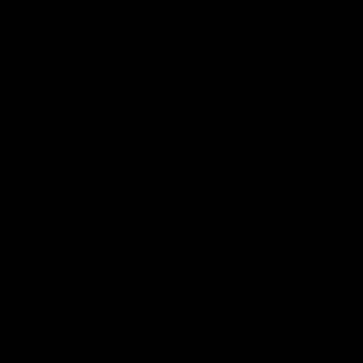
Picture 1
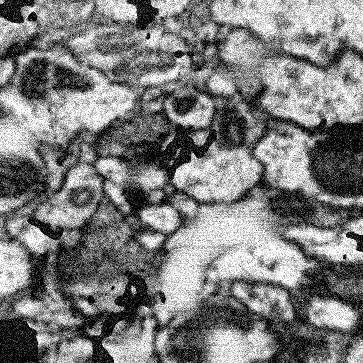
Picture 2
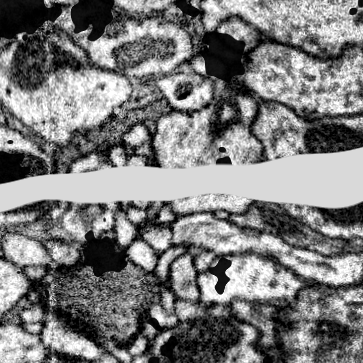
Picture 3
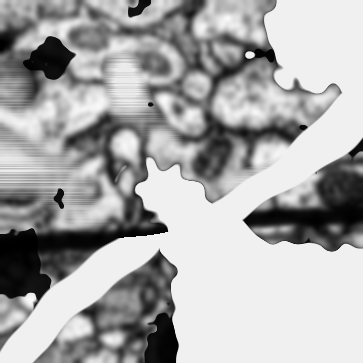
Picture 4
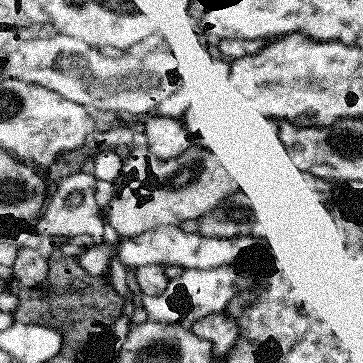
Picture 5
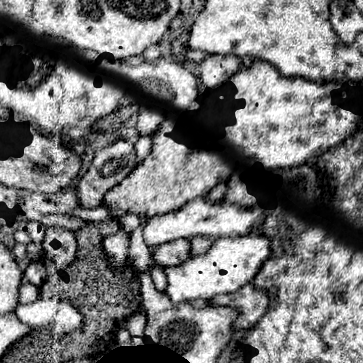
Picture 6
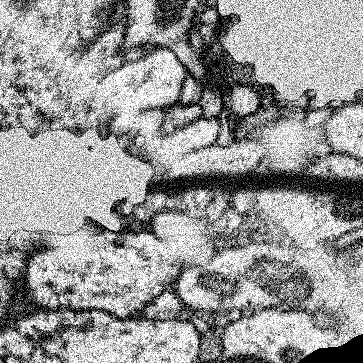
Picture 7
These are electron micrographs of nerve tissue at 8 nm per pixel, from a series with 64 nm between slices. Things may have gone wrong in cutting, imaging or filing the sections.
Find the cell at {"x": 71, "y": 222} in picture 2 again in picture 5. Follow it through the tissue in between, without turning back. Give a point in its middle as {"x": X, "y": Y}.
{"x": 73, "y": 210}

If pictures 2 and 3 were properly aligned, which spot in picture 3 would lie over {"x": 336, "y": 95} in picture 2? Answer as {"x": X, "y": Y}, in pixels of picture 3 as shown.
{"x": 335, "y": 85}

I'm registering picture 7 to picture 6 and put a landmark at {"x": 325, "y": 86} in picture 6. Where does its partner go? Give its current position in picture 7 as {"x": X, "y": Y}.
{"x": 56, "y": 303}

